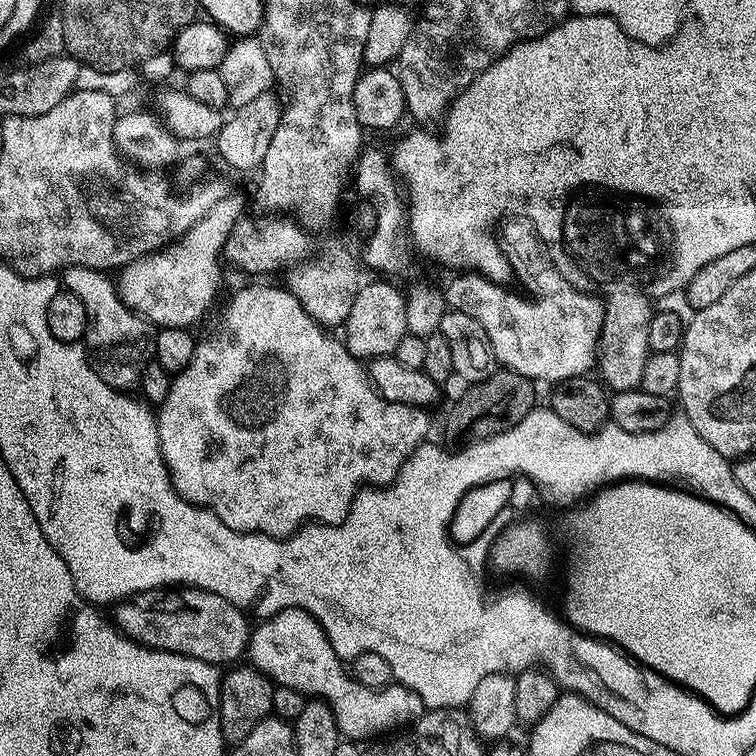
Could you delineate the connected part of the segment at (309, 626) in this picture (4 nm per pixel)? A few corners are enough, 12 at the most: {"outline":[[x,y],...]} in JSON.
{"outline":[[287,608],[251,629],[252,667],[326,700],[341,737],[395,733],[424,715],[403,684],[367,688],[320,624]]}

